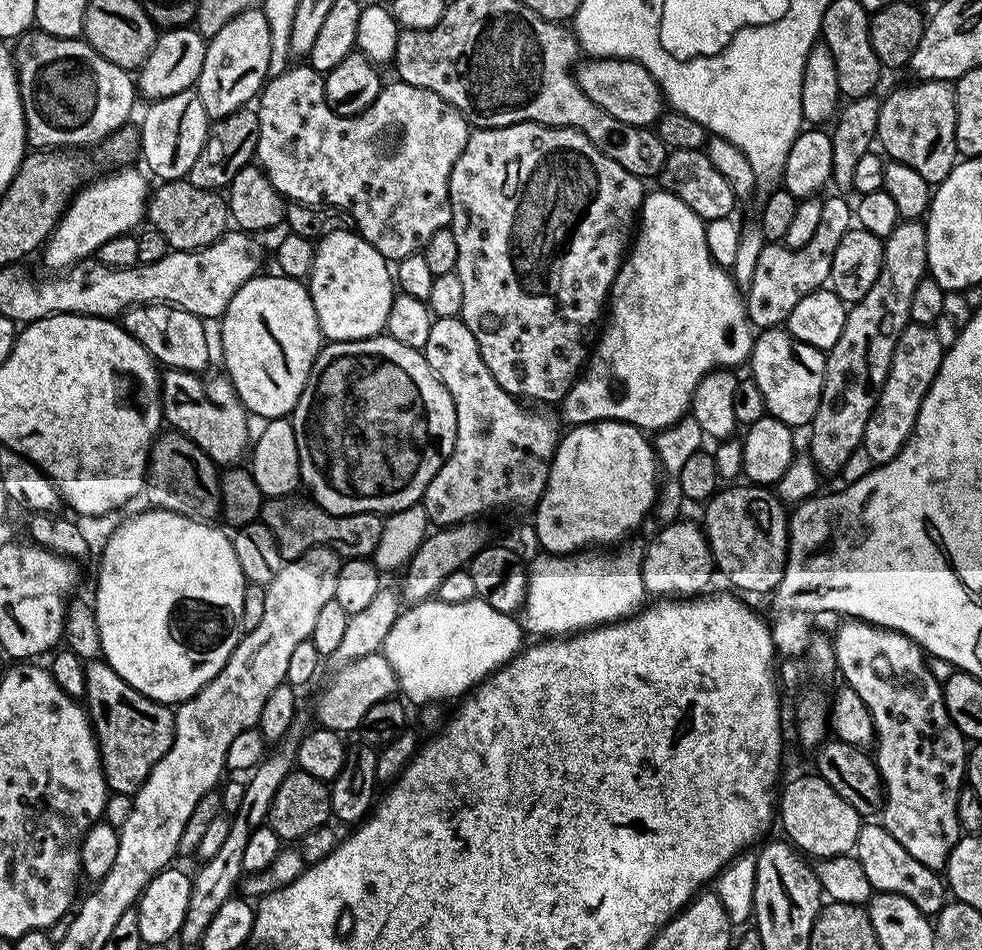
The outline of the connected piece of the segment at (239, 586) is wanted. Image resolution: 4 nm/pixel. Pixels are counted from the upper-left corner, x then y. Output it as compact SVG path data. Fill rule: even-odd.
M160 508L147 511L122 521L109 534L108 541L104 544L104 553L100 556L100 573L96 576L96 600L94 599L97 630L101 636L103 659L124 681L134 686L134 690L138 690L143 696L149 696L151 700L169 706L179 706L185 700L197 696L226 666L230 654L236 649L236 643L242 635L240 619L244 613L246 581L242 574L242 566L238 566L238 554L234 554L232 537L223 527L215 528L217 526L215 523L186 518L182 514L164 512Z

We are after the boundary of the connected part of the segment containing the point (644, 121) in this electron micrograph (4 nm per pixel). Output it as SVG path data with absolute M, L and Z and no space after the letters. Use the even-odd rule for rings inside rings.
M588 58L575 69L574 75L578 86L594 102L594 106L602 106L606 114L614 114L618 122L626 122L630 126L652 128L665 111L666 101L658 82L642 66L633 60L617 60L615 58Z

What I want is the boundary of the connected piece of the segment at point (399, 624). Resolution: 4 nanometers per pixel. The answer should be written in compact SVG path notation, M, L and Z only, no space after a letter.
M480 597L468 602L444 603L435 598L407 607L397 616L386 636L382 655L394 670L401 695L415 706L463 697L503 664L508 664L524 646L522 628L511 613L495 610Z

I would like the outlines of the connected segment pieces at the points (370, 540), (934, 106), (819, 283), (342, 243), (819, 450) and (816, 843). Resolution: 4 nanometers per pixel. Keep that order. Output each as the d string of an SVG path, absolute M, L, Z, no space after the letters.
M300 494L291 496L273 496L265 499L260 507L260 520L274 534L278 542L281 561L287 562L306 554L311 548L329 548L330 551L344 558L368 558L382 538L384 516L378 512L359 512L339 516L327 512L311 498L303 500Z
M922 80L912 82L909 88L896 88L880 101L876 140L883 155L889 161L904 163L916 170L931 186L942 183L958 162L954 142L955 93L955 87L951 83Z
M840 196L827 197L822 206L822 218L818 221L818 230L814 238L801 248L787 248L783 242L768 242L758 255L755 263L754 278L746 295L748 322L753 329L781 327L787 321L790 310L806 298L806 294L819 292L828 284L830 266L834 262L834 250L854 227L854 208Z
M355 231L335 232L319 240L314 254L314 266L312 273L308 275L306 287L312 296L320 331L325 341L365 340L371 336L379 336L385 331L384 323L390 314L394 295L394 272L389 261L385 260L382 254L378 254L378 250L374 250L374 246L370 246L370 242L366 242Z
M901 219L894 231L883 237L882 270L878 274L878 279L874 282L874 286L870 286L866 298L862 298L857 304L848 308L842 338L838 338L838 342L834 342L834 346L827 349L824 361L824 385L818 402L818 410L811 422L813 433L806 451L812 463L815 464L816 471L825 477L842 471L851 462L852 455L861 451L866 434L866 422L870 422L870 414L878 402L880 391L888 377L894 346L902 330L910 322L910 302L914 298L914 290L921 280L925 279L928 272L927 237L928 229L919 219Z
M817 774L792 779L778 796L778 820L784 828L783 835L801 852L813 859L849 855L856 847L862 817L834 792L833 788Z

